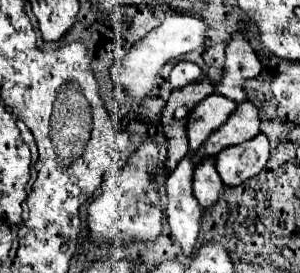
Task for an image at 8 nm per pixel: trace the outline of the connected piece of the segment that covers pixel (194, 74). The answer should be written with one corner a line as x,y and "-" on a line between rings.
191,61
175,63
173,69
171,69
171,75
169,75
173,89
181,89
187,83
195,83
199,79
201,79
201,69
199,69
197,63
191,63

